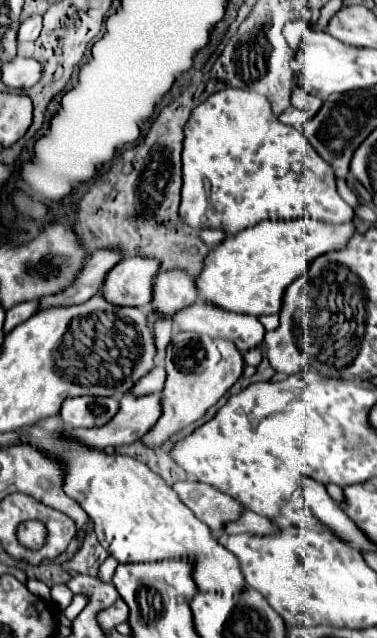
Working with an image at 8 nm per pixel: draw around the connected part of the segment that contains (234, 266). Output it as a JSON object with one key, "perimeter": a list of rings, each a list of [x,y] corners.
{"perimeter":[[[310,218],[260,222],[252,228],[228,236],[204,258],[204,268],[196,276],[198,300],[216,304],[226,312],[244,312],[252,316],[278,314],[288,284],[300,278],[306,266],[320,254],[342,248],[354,232],[354,222],[330,226]]]}

